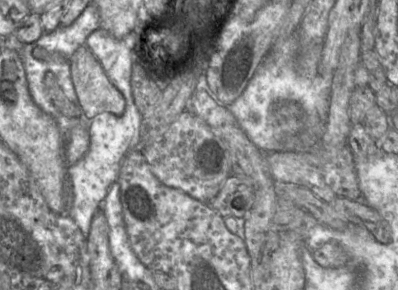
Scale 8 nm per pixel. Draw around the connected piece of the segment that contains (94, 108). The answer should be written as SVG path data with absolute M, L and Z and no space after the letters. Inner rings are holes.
M85 44L71 57L71 77L87 120L103 112L123 113L125 101L122 94L110 82L101 63Z

